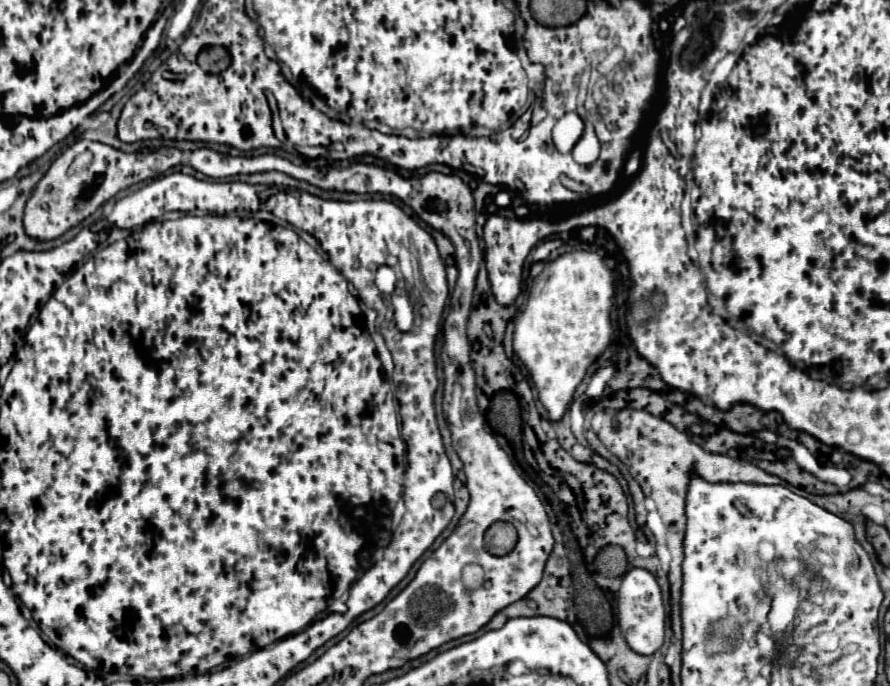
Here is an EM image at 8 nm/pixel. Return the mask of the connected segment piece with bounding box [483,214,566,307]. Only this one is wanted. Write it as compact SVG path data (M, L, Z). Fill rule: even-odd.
M491 215L485 223L483 229L483 243L485 243L485 263L487 263L487 273L489 273L489 283L491 283L491 293L497 299L499 305L511 305L521 291L521 279L523 274L523 263L529 251L539 243L539 241L553 235L554 233L566 232L561 223L551 223L543 219L523 219L513 217L501 217L501 215Z

